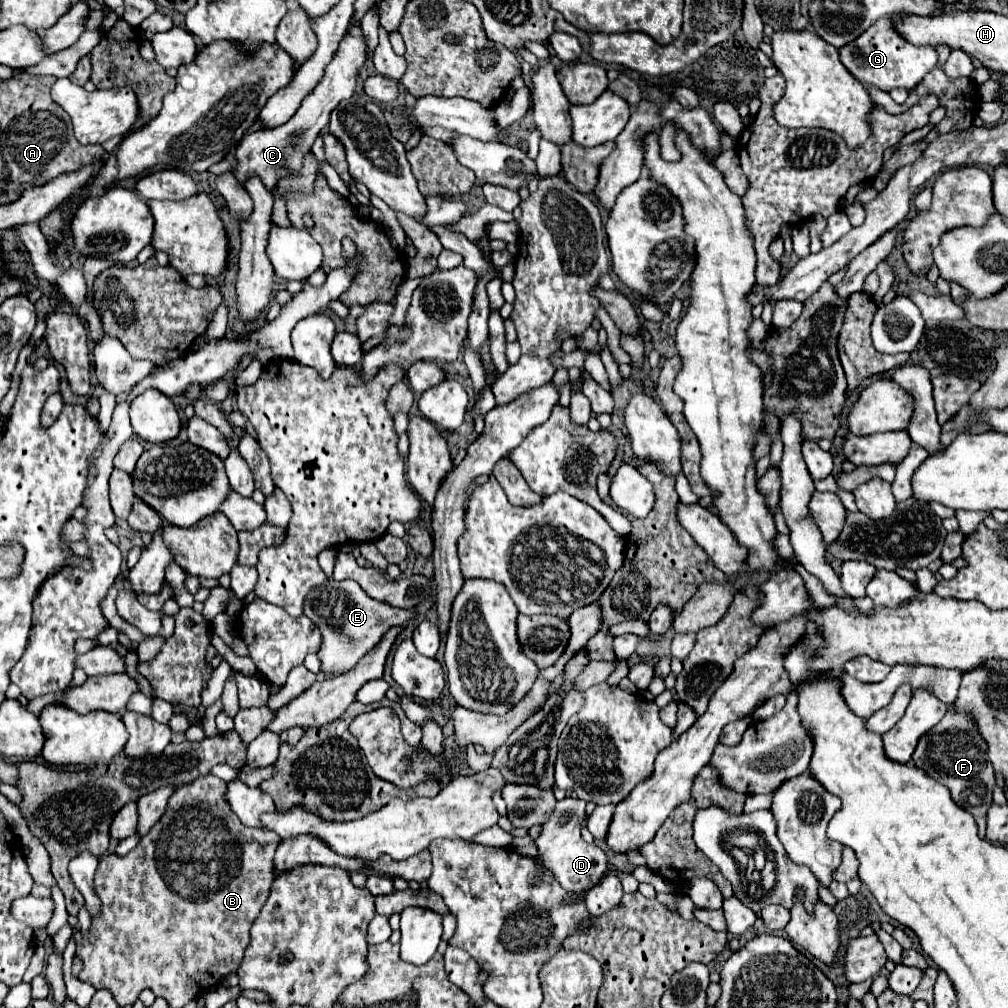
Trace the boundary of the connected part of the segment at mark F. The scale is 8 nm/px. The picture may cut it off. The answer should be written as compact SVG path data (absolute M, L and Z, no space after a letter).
M948 708L946 716L938 722L938 726L928 730L928 734L918 740L912 760L918 768L926 770L934 780L944 784L950 790L954 802L976 818L978 834L980 838L984 838L986 812L992 804L996 776L986 756L986 742L978 734L974 722L970 722L970 718L956 712L954 708Z

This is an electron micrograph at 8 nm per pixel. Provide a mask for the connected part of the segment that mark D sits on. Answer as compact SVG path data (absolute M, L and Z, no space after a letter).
M564 798L558 802L558 808L554 808L554 814L542 826L542 832L536 838L542 866L552 870L556 880L566 890L572 890L572 892L586 892L592 886L596 886L606 874L608 862L610 862L606 852L600 846L588 844L580 836L580 828L584 820L586 820L586 802L580 798Z

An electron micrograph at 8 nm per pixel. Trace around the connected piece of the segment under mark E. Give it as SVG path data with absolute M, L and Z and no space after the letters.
M342 580L342 582L326 582L318 588L314 588L306 602L304 602L304 614L312 618L312 622L322 632L322 652L318 652L322 674L336 676L350 672L360 658L364 658L374 646L380 644L382 636L392 628L400 626L406 620L410 620L416 610L400 610L386 602L378 602L370 598L354 580Z

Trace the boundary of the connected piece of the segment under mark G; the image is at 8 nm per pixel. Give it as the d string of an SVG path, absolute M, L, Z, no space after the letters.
M892 16L880 18L866 32L862 32L854 42L840 48L840 60L848 68L848 72L866 86L880 88L890 92L894 88L904 88L908 92L914 90L922 82L922 78L938 64L938 54L930 46L912 46L892 28Z

